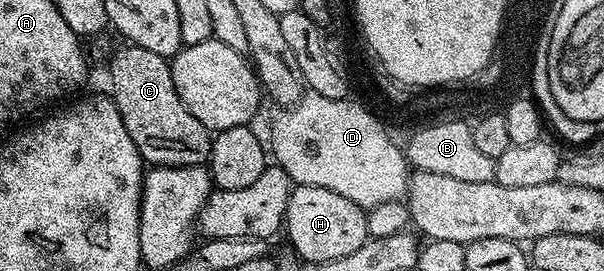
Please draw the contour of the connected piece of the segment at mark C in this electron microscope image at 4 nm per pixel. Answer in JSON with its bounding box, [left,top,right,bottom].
[107,45,212,167]

